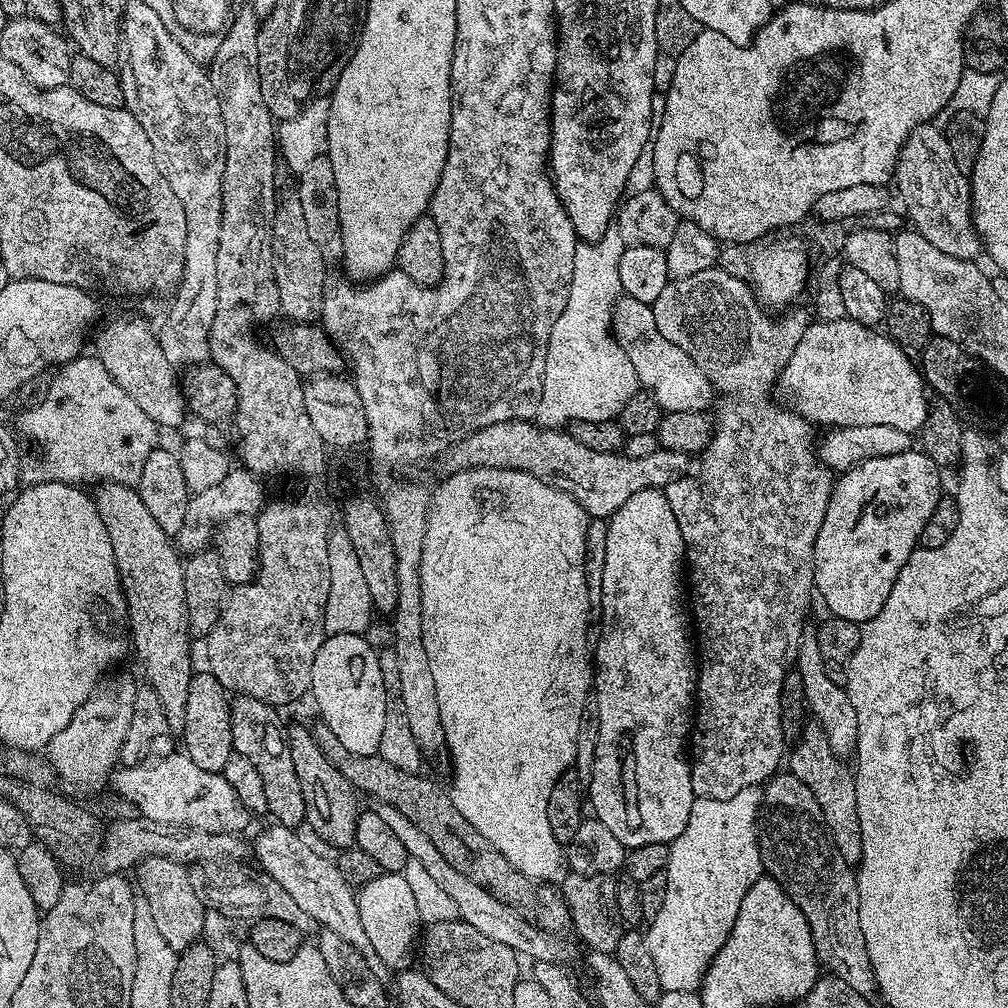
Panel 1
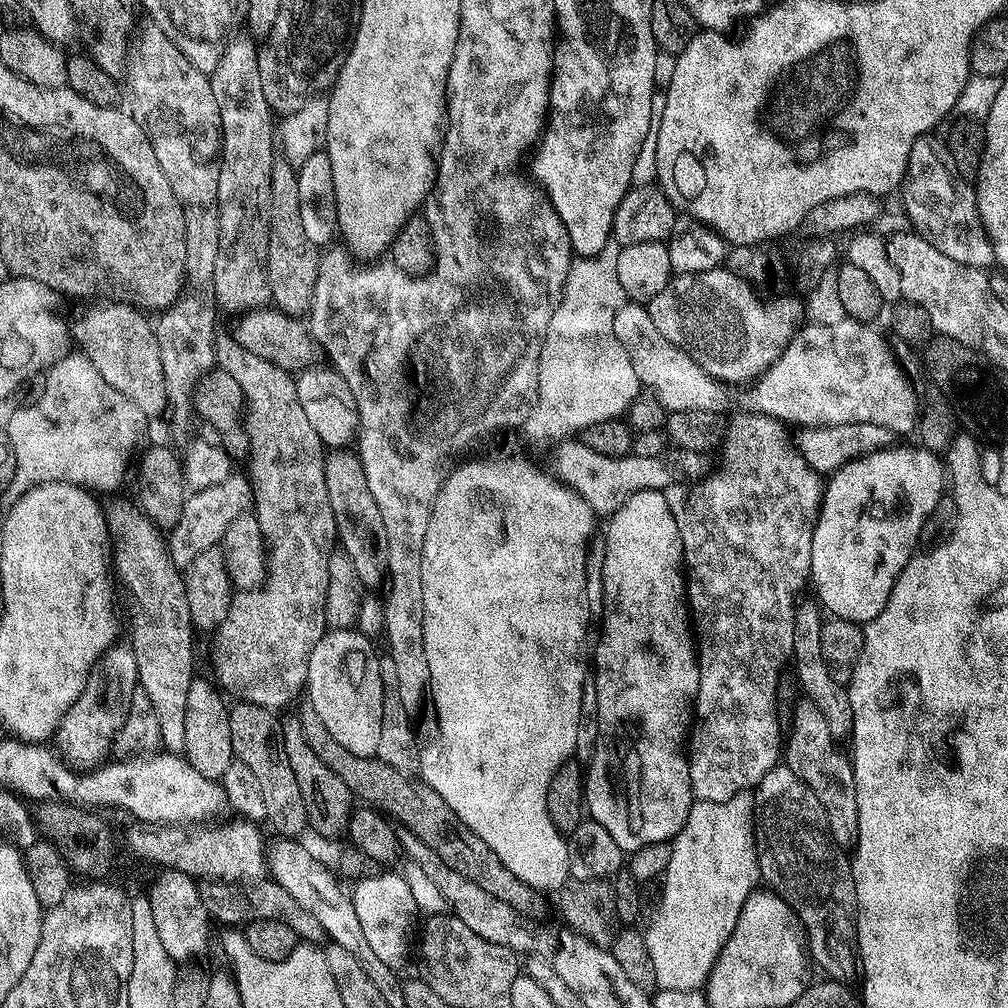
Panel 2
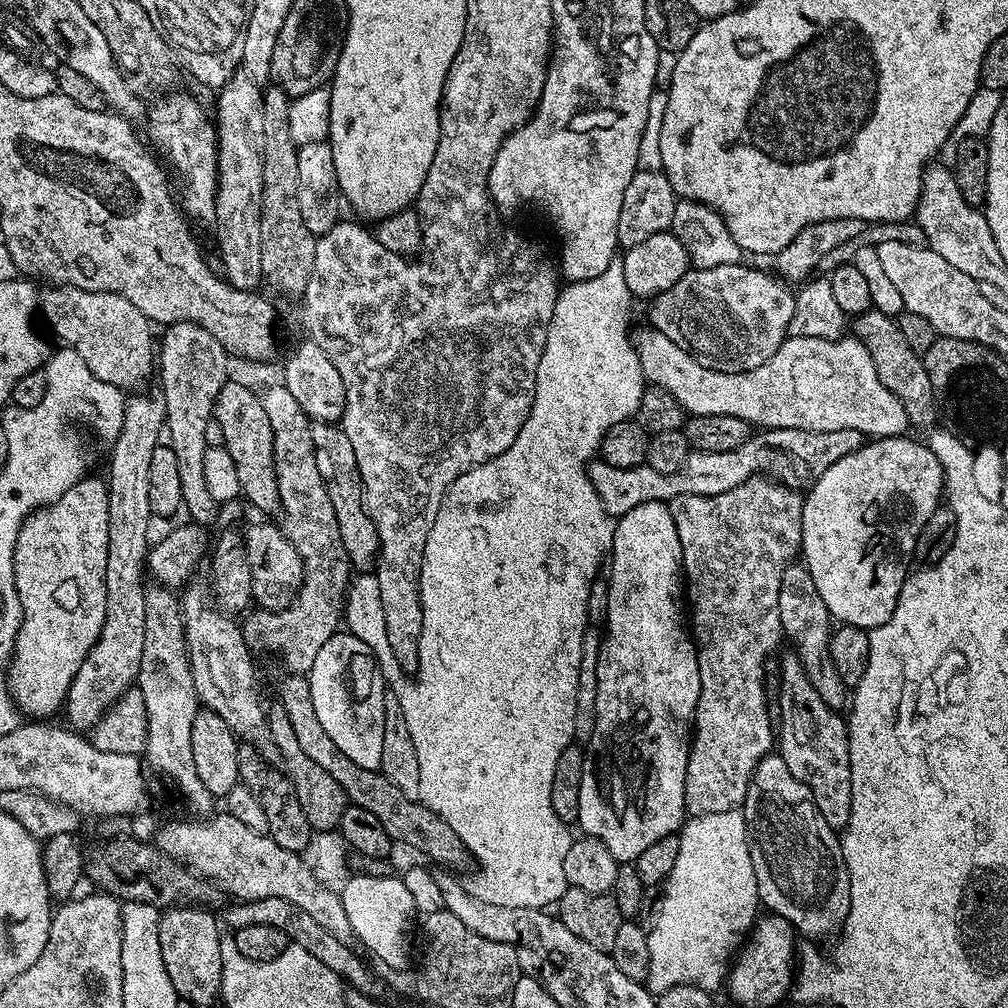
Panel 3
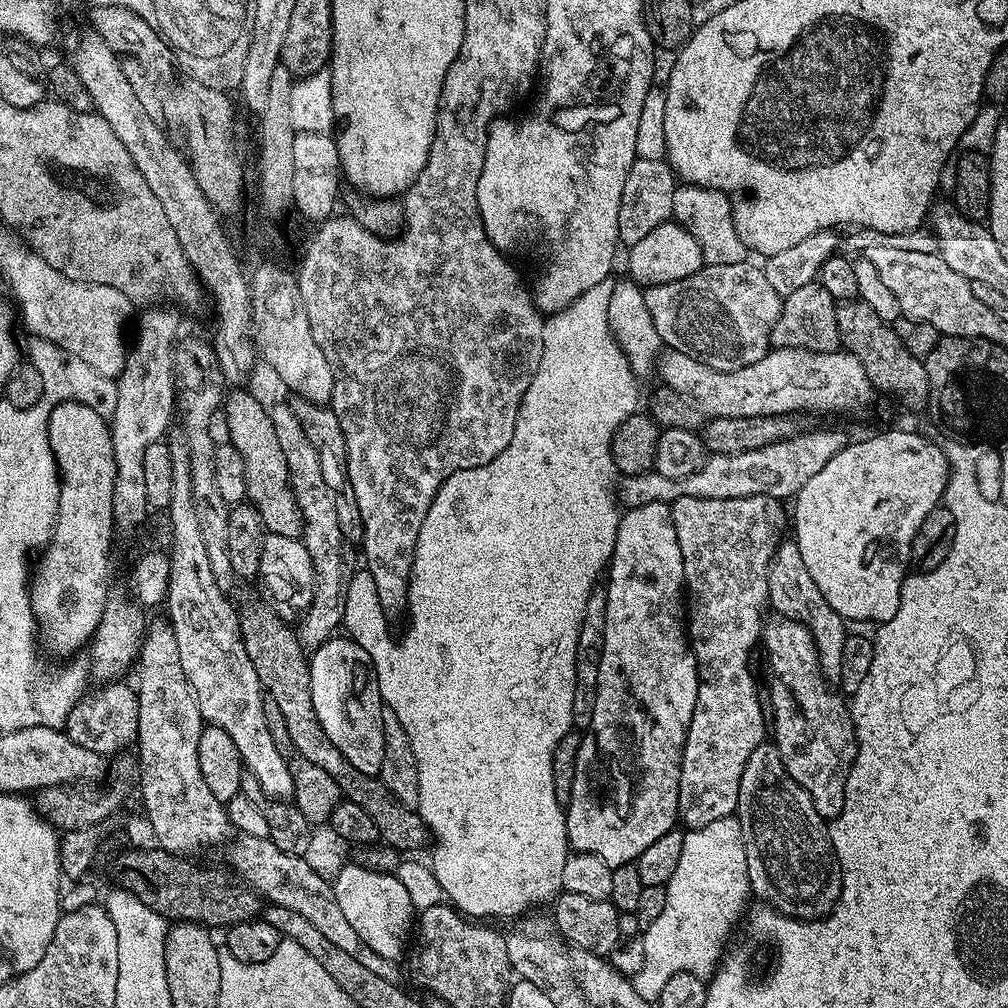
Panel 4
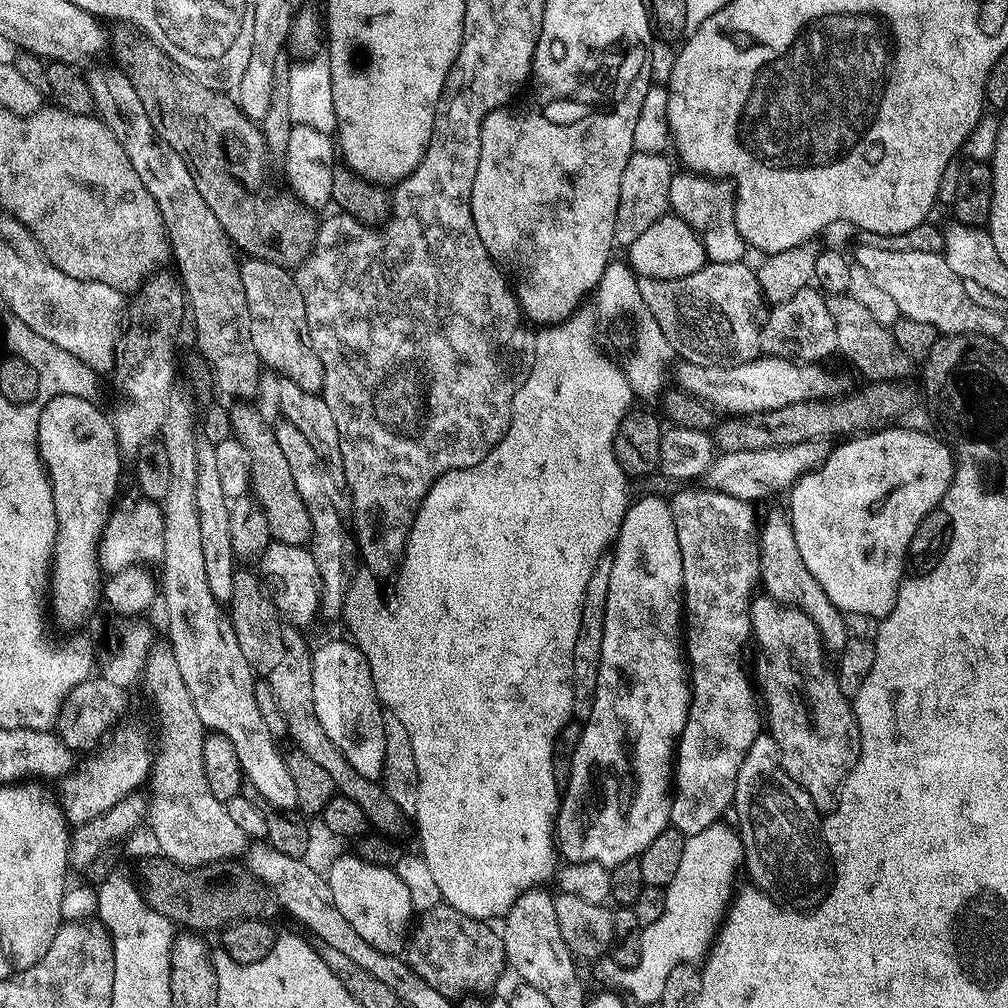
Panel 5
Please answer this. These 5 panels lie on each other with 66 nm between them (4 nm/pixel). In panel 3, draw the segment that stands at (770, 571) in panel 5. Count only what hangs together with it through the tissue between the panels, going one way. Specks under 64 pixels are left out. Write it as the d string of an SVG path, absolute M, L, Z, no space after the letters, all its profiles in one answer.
M793 562L782 574L782 590L778 590L778 608L782 618L782 626L787 639L792 639L795 655L804 663L804 673L814 685L814 690L822 694L826 706L837 710L849 703L850 692L844 687L838 674L838 666L834 666L832 657L832 634L834 621L826 610L826 602L822 602L822 594L818 594L818 586L814 586L814 578L810 578L803 563Z

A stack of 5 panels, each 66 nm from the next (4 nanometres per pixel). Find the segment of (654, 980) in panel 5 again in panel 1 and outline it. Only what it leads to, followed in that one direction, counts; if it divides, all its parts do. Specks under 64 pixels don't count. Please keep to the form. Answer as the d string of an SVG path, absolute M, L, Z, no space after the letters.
M759 787L742 790L738 794L734 794L733 798L714 799L699 796L692 804L690 822L686 822L686 830L682 830L682 834L678 834L678 838L672 841L668 849L668 867L666 869L668 881L664 884L664 901L661 902L660 909L657 910L656 917L652 920L652 925L646 928L650 954L654 958L654 967L658 970L658 982L663 991L686 990L687 992L694 992L699 989L700 983L704 980L704 974L714 958L714 954L718 954L718 950L722 950L722 946L734 926L734 918L738 918L738 910L742 906L742 898L746 898L746 894L752 889L754 882L760 879L762 875L762 861L760 859L760 846L758 843L758 813L761 799L762 792Z

